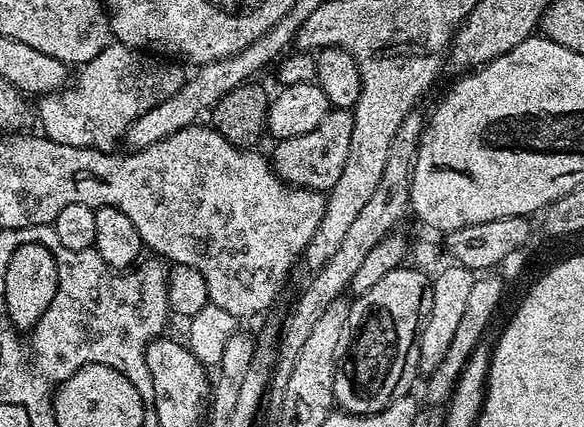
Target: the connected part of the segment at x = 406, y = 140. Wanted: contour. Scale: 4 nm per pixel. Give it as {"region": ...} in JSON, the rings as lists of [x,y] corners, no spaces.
{"region":[[[417,112],[409,113],[408,116],[403,120],[403,122],[399,125],[399,130],[395,134],[395,138],[393,142],[391,142],[391,148],[387,155],[387,164],[384,165],[383,169],[383,176],[379,179],[379,184],[376,185],[375,192],[372,193],[370,199],[368,199],[367,204],[364,205],[362,209],[359,211],[359,216],[355,217],[355,220],[352,221],[351,228],[348,229],[346,236],[343,239],[343,244],[339,246],[337,249],[335,256],[332,256],[331,260],[328,260],[319,270],[312,271],[311,279],[309,283],[306,284],[305,288],[302,290],[301,295],[297,298],[297,303],[293,306],[293,311],[289,314],[289,319],[285,322],[285,330],[283,326],[283,333],[280,335],[279,338],[279,345],[277,347],[277,359],[276,359],[276,365],[273,368],[273,375],[272,375],[272,381],[269,383],[268,386],[268,393],[267,393],[267,402],[268,405],[273,405],[273,408],[280,408],[283,404],[283,396],[285,395],[285,389],[287,388],[287,379],[291,376],[291,371],[295,369],[295,360],[299,360],[299,352],[301,349],[303,349],[303,343],[307,341],[307,336],[311,336],[312,330],[315,328],[315,323],[319,321],[320,317],[323,316],[323,312],[327,310],[327,304],[331,304],[335,301],[336,298],[342,297],[342,294],[348,289],[349,285],[351,284],[351,280],[355,276],[355,272],[359,272],[359,268],[363,268],[363,260],[367,260],[367,256],[369,253],[374,250],[377,245],[380,244],[381,241],[383,241],[384,238],[389,237],[390,234],[394,233],[398,229],[397,226],[401,222],[401,217],[404,216],[404,214],[408,215],[410,213],[411,207],[409,204],[409,197],[411,196],[411,180],[413,179],[412,173],[413,173],[413,165],[415,164],[415,160],[417,159],[417,149],[419,148],[419,140],[421,139],[421,133],[425,130],[425,124],[426,119],[424,117],[420,118]]]}

